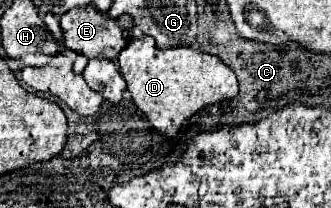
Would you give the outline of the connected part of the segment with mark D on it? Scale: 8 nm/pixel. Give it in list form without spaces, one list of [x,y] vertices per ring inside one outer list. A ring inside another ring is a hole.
[[[148,37],[132,39],[132,43],[120,51],[118,63],[136,107],[166,139],[178,135],[180,127],[184,127],[186,121],[200,109],[230,101],[238,95],[234,71],[228,69],[228,65],[224,65],[218,57],[198,53],[192,47],[172,47],[168,51],[160,51]]]

